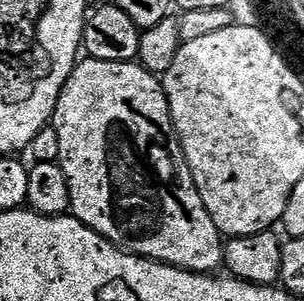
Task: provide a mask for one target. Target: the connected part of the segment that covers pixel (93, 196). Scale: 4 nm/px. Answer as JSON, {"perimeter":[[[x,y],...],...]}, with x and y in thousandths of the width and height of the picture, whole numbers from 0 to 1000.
{"perimeter":[[[296,193],[257,203],[191,312],[168,422],[188,445],[188,542],[227,618],[230,714],[434,847],[569,880],[615,904],[694,910],[724,894],[734,874],[730,774],[674,698],[602,495],[582,465],[563,462],[572,415],[549,316],[533,269],[507,243],[447,203]]]}

